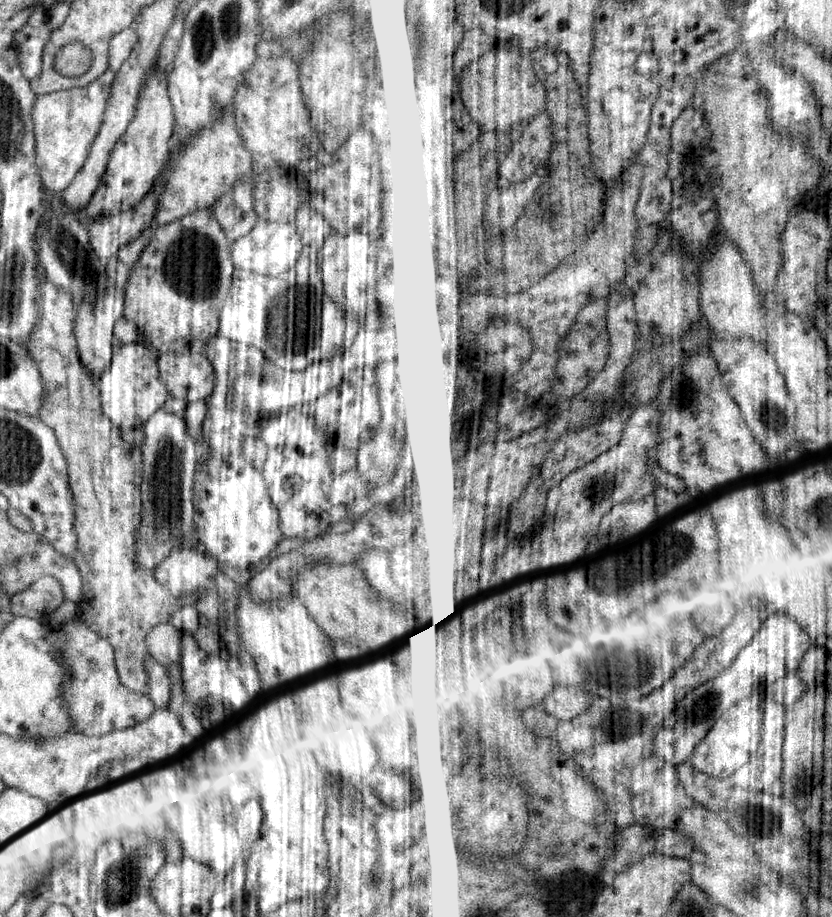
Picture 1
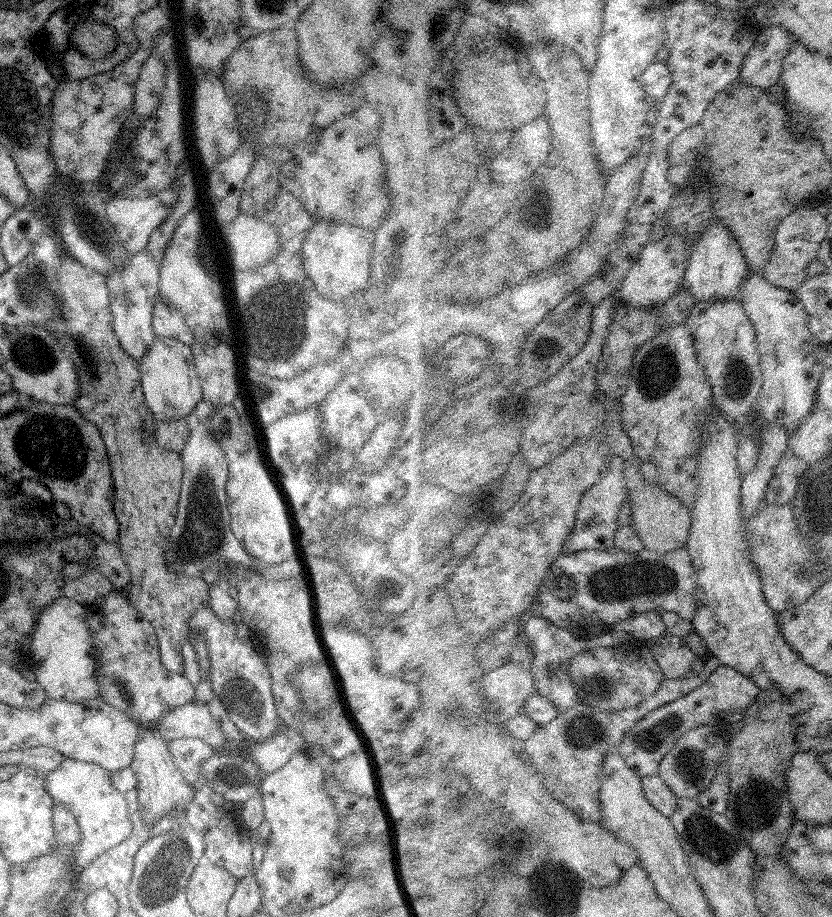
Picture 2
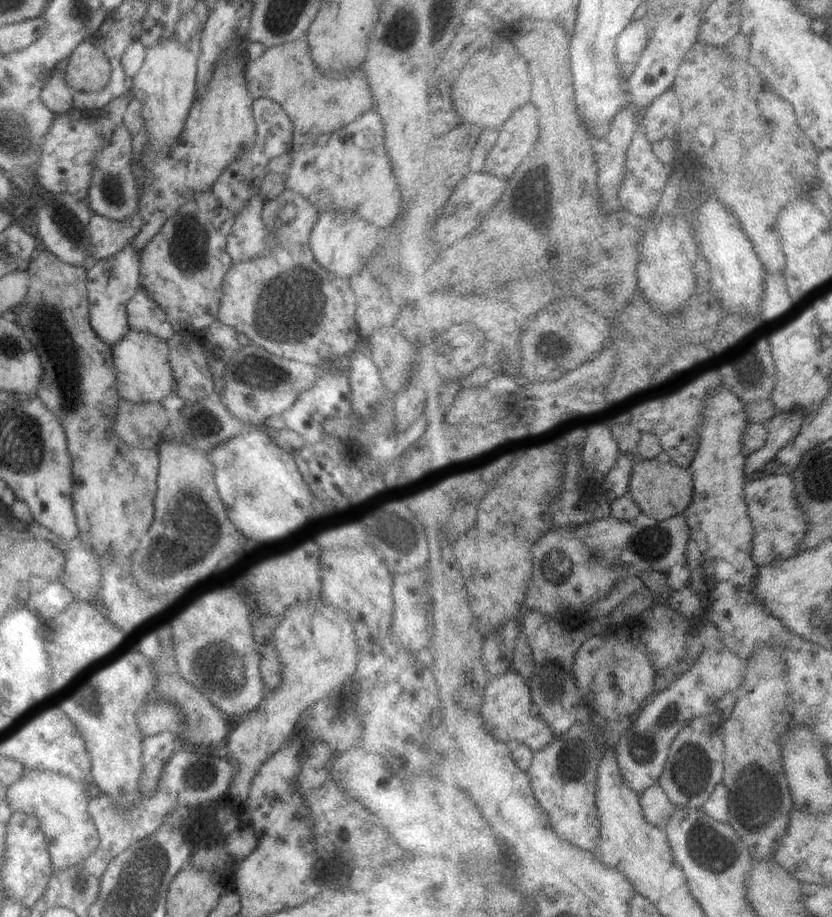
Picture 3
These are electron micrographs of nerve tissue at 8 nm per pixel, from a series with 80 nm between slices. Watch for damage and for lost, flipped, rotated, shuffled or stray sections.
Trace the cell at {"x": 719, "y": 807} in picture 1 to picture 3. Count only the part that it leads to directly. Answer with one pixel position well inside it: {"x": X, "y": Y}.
{"x": 657, "y": 807}

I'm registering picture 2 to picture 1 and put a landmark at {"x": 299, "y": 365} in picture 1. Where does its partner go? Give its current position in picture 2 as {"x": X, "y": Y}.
{"x": 287, "y": 373}

